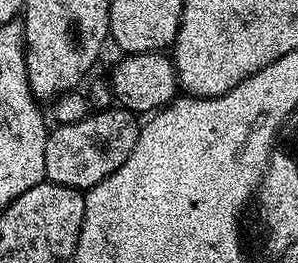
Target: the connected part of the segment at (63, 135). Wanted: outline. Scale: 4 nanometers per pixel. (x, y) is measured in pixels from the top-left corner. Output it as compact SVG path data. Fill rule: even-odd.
M122 108L97 110L79 123L56 125L48 133L45 144L46 181L89 191L98 182L117 172L125 160L129 160L139 139L140 125L140 119L132 111Z

